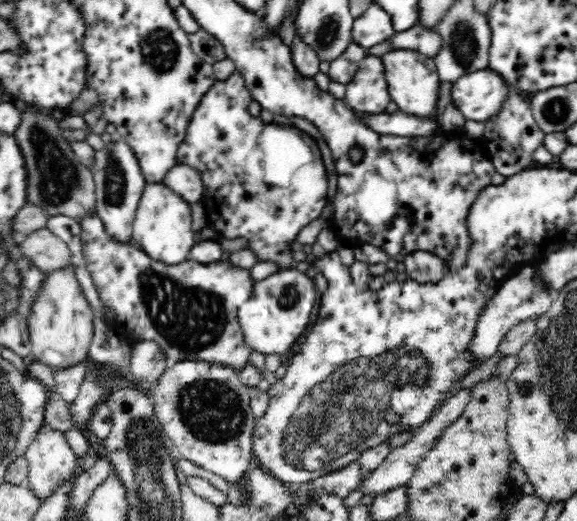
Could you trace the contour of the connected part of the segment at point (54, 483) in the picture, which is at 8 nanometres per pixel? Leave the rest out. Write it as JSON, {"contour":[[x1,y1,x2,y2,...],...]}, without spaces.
{"contour":[[41,429,30,442,24,457,28,462,27,484,28,490,40,501,48,499,60,486,68,483,75,476,81,458,74,454,64,438,64,434,54,429]]}

